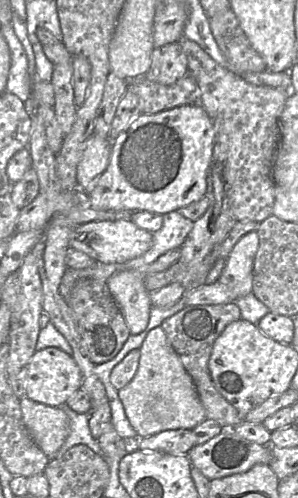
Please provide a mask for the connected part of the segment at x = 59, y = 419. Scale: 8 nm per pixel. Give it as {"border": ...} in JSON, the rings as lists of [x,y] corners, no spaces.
{"border":[[[23,397],[20,408],[27,430],[39,448],[56,457],[70,432],[69,419],[60,407],[51,407]]]}

